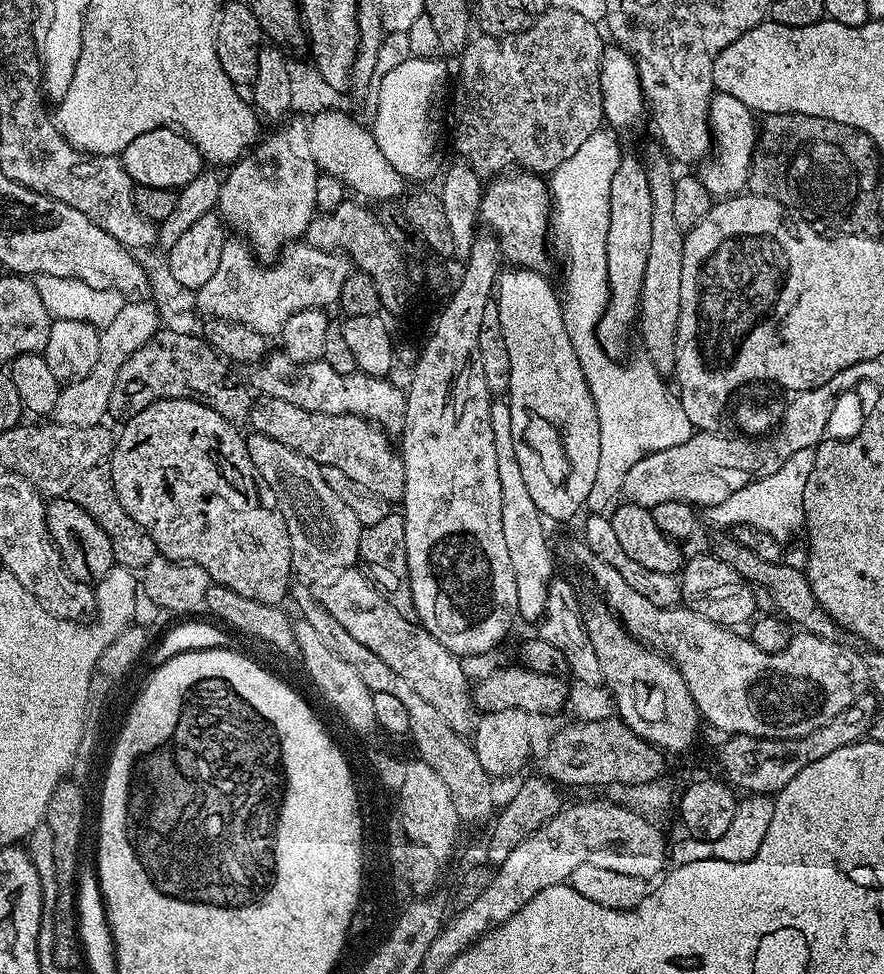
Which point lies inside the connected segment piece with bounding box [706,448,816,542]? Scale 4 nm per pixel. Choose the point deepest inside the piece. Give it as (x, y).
(769, 505)

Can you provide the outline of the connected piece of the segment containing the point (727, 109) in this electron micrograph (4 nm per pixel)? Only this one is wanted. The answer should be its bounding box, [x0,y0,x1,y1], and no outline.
[699,92,758,199]

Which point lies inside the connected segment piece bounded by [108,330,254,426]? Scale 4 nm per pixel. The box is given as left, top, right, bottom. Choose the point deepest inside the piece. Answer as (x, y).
(171, 366)

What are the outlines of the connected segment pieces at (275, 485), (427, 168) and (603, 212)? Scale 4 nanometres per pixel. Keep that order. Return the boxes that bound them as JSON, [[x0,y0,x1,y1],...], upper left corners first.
[[247,432,362,578],[370,56,450,181],[550,130,696,514]]

